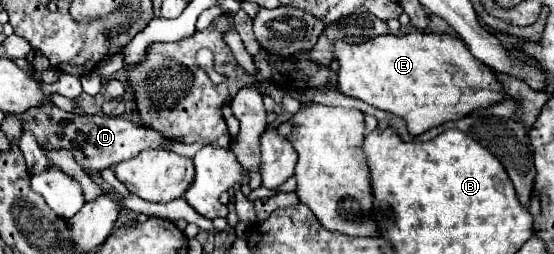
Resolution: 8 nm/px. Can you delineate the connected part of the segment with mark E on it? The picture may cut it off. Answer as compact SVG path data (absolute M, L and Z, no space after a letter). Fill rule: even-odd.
M409 31L401 37L379 35L359 45L335 41L333 55L339 63L339 91L401 117L411 137L441 123L457 121L473 109L493 105L503 97L503 87L495 81L493 71L477 61L461 39L441 33Z

